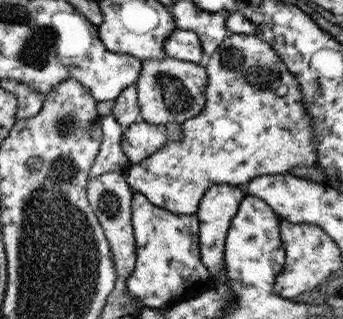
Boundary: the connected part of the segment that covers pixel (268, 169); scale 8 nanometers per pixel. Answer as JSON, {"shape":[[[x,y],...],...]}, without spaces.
{"shape":[[[230,33],[227,37],[223,38],[217,49],[205,60],[203,66],[207,78],[205,88],[206,99],[203,111],[199,115],[195,115],[193,119],[187,119],[181,125],[181,139],[168,141],[163,147],[155,151],[153,155],[149,155],[147,159],[143,159],[143,162],[127,166],[123,171],[125,173],[125,181],[132,192],[144,195],[149,203],[177,215],[195,214],[199,200],[209,186],[217,184],[239,186],[259,176],[284,174],[295,169],[295,167],[311,167],[311,165],[316,164],[316,137],[313,135],[313,131],[311,131],[311,119],[307,117],[307,113],[301,107],[302,94],[300,93],[299,84],[293,79],[293,76],[287,71],[283,62],[268,43],[265,43],[265,41],[259,39],[254,34]]]}

